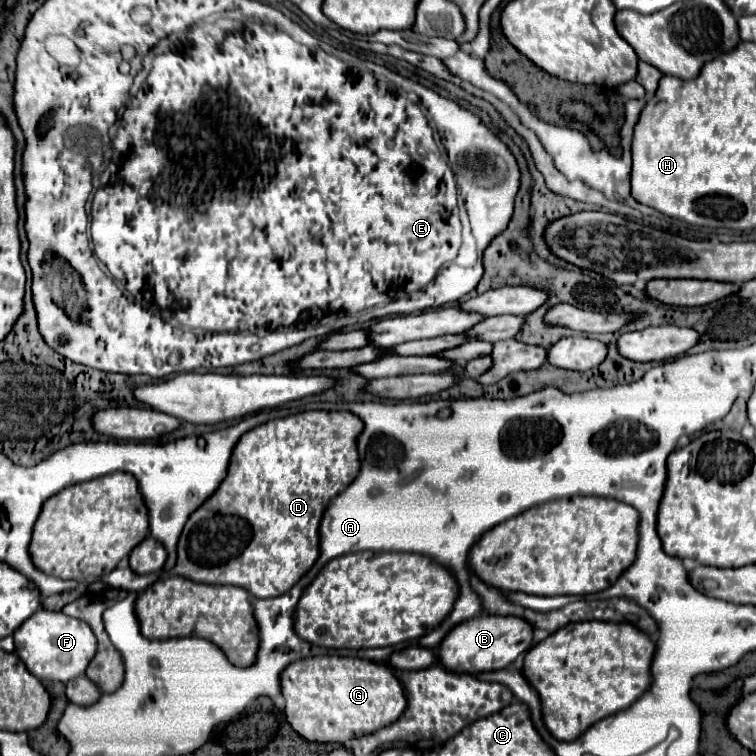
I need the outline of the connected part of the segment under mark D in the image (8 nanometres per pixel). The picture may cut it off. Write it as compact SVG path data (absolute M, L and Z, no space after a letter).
M304 411L304 413L296 413L296 415L288 415L284 419L274 419L264 423L262 427L254 427L252 431L244 433L242 439L238 441L238 445L232 451L232 459L230 459L230 469L228 475L224 479L224 483L218 487L218 491L202 505L196 509L196 513L188 519L188 525L184 527L182 535L180 535L180 543L178 543L178 561L174 565L174 569L170 571L172 575L182 575L188 577L192 581L198 583L212 583L212 585L236 585L236 587L244 587L248 593L252 593L254 597L260 599L268 599L268 597L280 597L284 593L288 593L316 563L316 559L320 557L320 535L318 535L318 527L322 521L322 515L326 511L326 505L340 493L344 491L360 473L360 455L358 455L358 435L364 431L364 423L362 419L358 419L354 413L348 411Z

